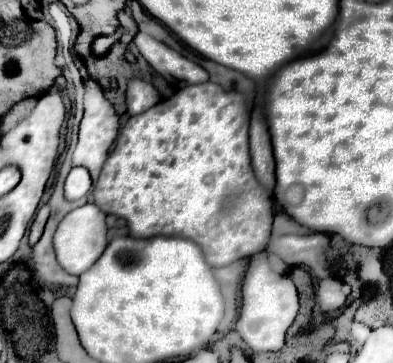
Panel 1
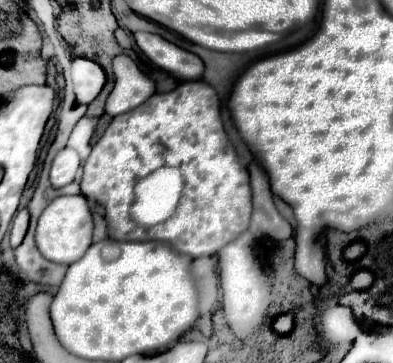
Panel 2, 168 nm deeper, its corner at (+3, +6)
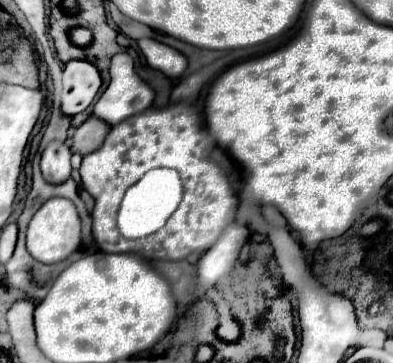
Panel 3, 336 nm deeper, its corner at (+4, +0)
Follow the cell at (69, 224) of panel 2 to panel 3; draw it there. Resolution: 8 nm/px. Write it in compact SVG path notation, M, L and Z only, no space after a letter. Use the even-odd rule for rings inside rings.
M49 198L29 222L29 228L27 228L29 254L43 264L55 264L65 260L71 252L75 252L79 244L81 244L81 222L79 222L75 204L67 198Z

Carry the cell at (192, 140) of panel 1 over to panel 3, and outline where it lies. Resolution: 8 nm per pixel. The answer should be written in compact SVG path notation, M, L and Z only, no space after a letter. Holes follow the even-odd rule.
M171 104L167 108L149 108L145 110L145 114L137 114L133 118L123 120L121 124L113 126L111 132L107 134L103 146L91 154L87 154L81 162L81 184L83 188L93 196L95 206L91 212L91 220L93 220L93 238L97 242L97 246L103 252L111 252L111 254L139 254L147 260L183 260L187 258L191 252L205 252L213 246L213 242L217 242L221 230L233 222L235 218L235 204L237 204L237 196L231 190L223 170L209 160L209 152L215 146L213 136L205 130L205 122L201 116L201 110L197 106L187 106L187 104ZM151 168L175 168L185 184L185 196L183 196L183 204L179 206L179 210L173 214L173 218L167 220L167 224L153 236L147 236L143 240L127 240L121 236L121 232L117 230L117 210L119 204L123 200L123 194L129 186L133 186L139 178L143 178L145 172L149 172Z

